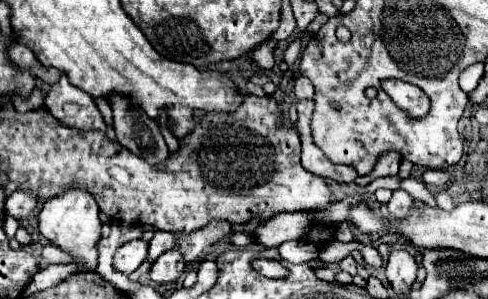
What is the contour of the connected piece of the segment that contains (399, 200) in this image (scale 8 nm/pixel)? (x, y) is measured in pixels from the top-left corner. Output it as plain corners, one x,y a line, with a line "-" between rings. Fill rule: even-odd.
401,188
393,190
393,196
387,202
387,210
389,210
389,214
393,218
403,218
409,212
411,206
413,206
413,198
405,190
401,190

